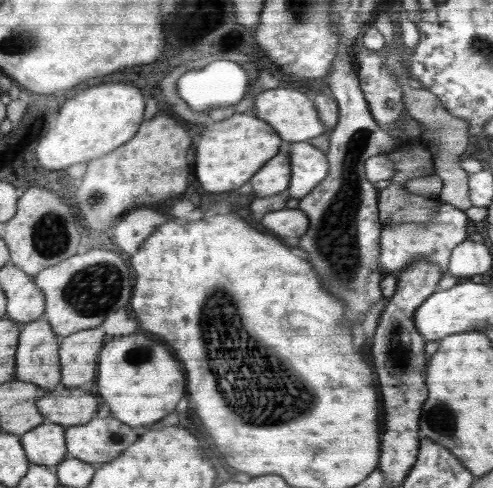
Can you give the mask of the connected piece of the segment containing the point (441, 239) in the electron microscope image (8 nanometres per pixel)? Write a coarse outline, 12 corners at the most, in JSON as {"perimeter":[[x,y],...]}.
{"perimeter":[[440,200],[430,221],[382,228],[380,270],[424,258],[447,275],[470,238],[463,210]]}

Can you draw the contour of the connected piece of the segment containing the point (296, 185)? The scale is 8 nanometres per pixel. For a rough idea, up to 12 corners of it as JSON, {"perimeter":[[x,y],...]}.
{"perimeter":[[307,141],[284,144],[292,177],[301,199],[328,175],[328,157]]}

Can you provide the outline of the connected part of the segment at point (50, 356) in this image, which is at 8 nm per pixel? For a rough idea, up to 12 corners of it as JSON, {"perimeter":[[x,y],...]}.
{"perimeter":[[43,314],[24,323],[16,379],[48,392],[60,382],[60,344]]}

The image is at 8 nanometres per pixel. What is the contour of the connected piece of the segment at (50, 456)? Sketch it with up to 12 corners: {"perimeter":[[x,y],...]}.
{"perimeter":[[44,422],[22,436],[30,463],[56,468],[66,426]]}

